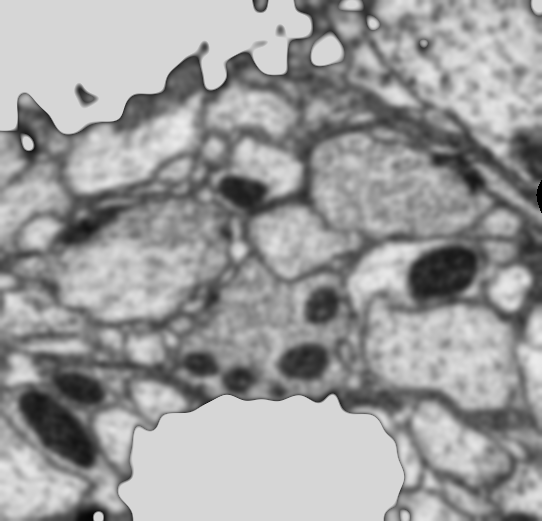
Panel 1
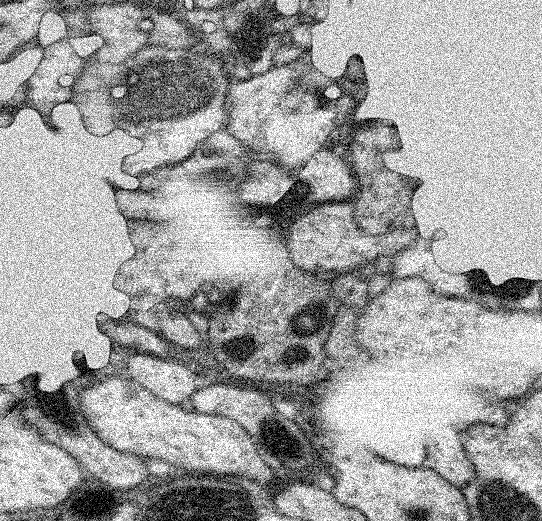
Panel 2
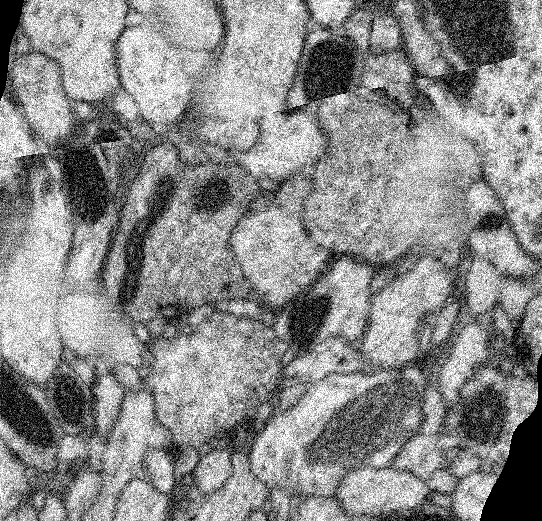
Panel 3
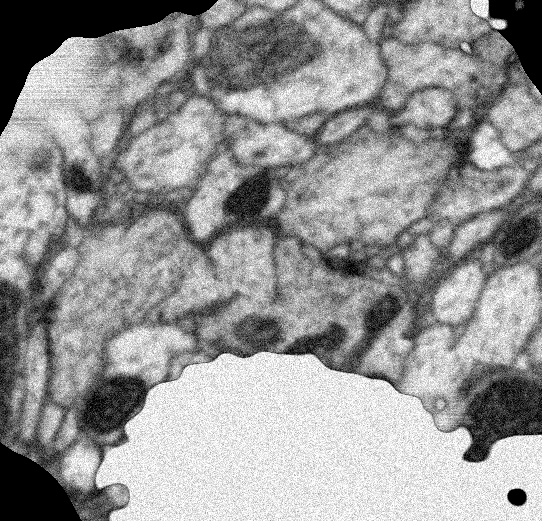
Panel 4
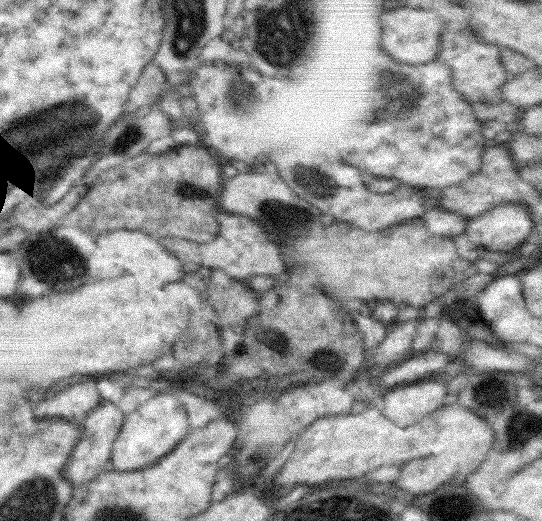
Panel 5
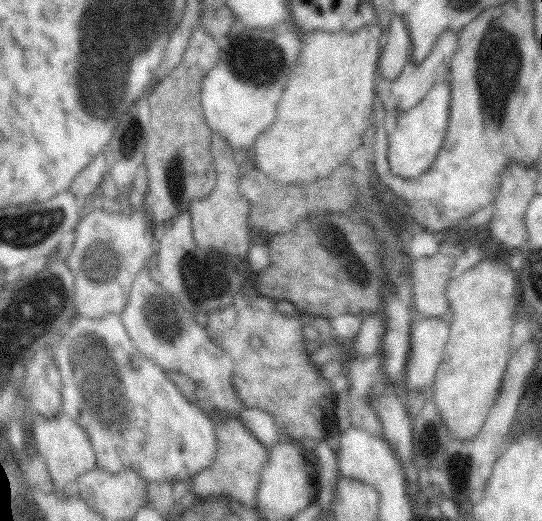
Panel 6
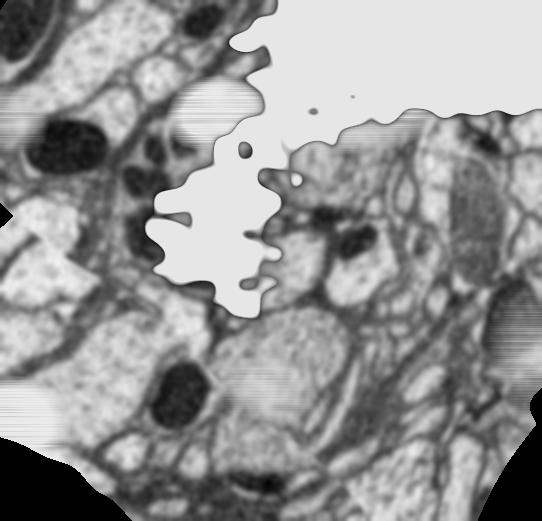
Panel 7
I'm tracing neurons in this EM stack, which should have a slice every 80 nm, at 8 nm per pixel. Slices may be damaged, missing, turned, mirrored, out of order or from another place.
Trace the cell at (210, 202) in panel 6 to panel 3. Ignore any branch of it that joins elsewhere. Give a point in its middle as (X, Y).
(279, 257)

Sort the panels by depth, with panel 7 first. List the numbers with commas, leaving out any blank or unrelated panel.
7, 1, 3, 4, 2, 5, 6

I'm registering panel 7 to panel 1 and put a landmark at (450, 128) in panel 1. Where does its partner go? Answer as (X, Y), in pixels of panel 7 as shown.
(309, 518)

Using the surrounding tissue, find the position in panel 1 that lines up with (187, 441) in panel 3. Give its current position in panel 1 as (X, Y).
(60, 269)

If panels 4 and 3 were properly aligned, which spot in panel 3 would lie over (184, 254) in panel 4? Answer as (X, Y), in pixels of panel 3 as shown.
(353, 234)

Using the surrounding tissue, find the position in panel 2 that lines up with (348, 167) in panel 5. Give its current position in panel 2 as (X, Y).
(183, 160)

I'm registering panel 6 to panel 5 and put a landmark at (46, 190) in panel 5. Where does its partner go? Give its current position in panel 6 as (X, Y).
(157, 42)

